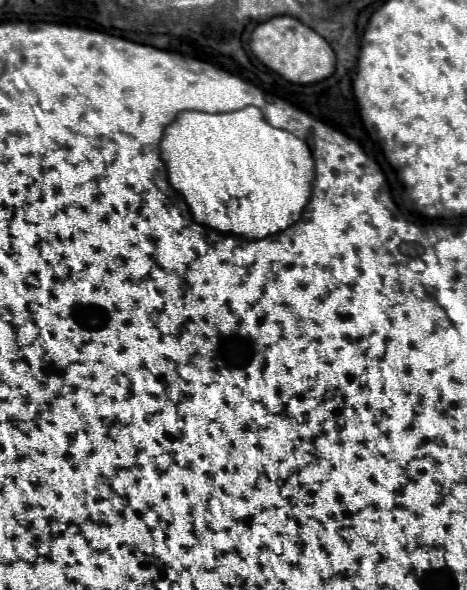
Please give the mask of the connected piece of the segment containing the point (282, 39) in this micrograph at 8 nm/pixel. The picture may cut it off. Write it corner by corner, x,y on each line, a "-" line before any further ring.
275,16
259,24
251,34
251,50
267,68
293,84
321,82
335,70
335,52
327,40
291,16

